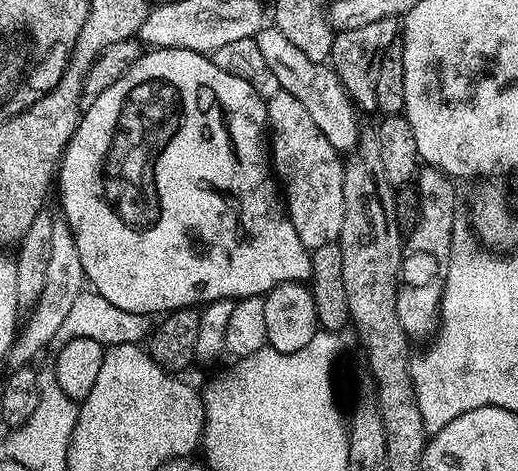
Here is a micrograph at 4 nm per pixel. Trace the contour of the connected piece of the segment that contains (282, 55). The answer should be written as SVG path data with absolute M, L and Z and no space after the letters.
M275 26L266 27L256 37L256 42L263 54L263 59L267 61L267 66L271 69L271 74L275 74L275 78L279 78L281 91L291 94L291 98L299 98L299 102L307 109L307 114L311 114L315 126L319 126L319 130L323 130L323 138L327 138L327 142L331 142L331 146L335 146L337 152L352 153L359 144L359 137L362 135L363 129L357 125L358 109L349 99L347 90L343 90L343 82L339 82L333 67L328 63L311 62L311 58L307 58L307 54L303 54L303 50L299 50L299 46L291 46L291 42L287 42L287 38L283 38Z

